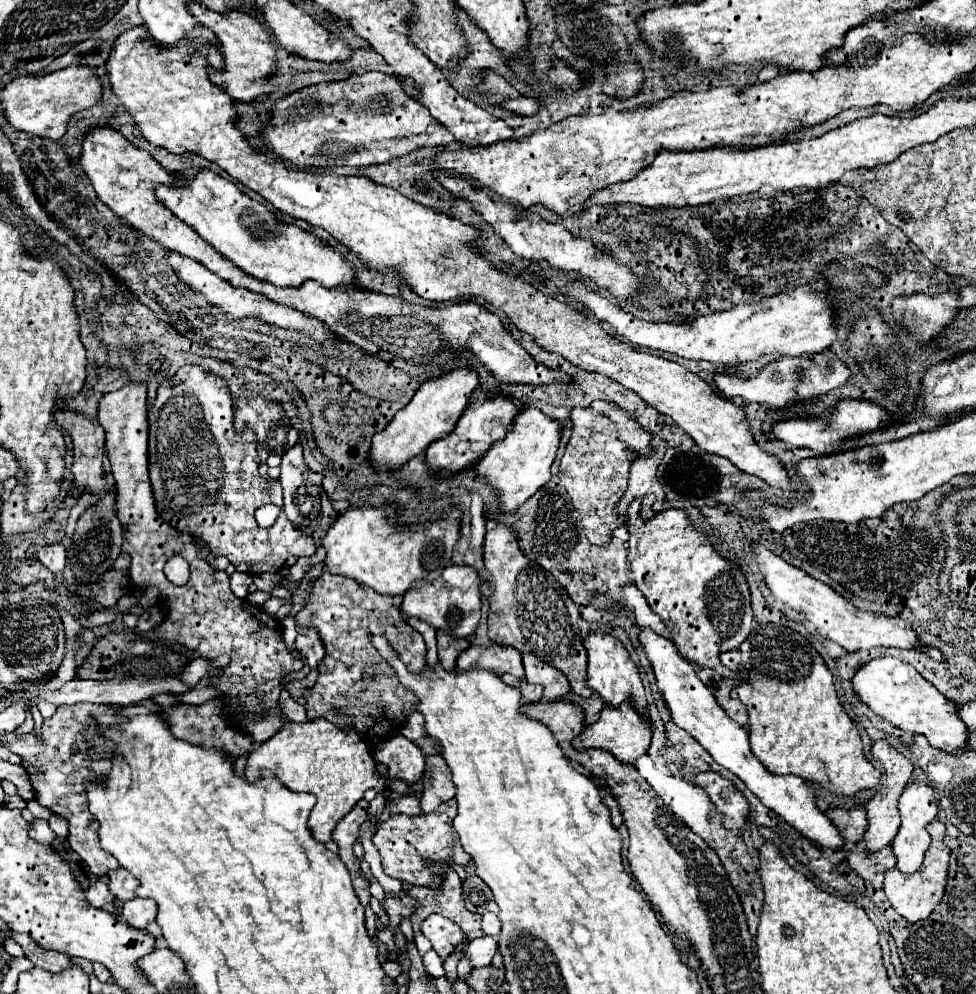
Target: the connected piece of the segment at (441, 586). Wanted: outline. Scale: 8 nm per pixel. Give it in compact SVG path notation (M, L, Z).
M450 565L444 573L434 581L418 581L402 599L400 611L408 617L418 617L420 621L432 625L440 633L448 633L456 639L468 639L474 635L480 621L480 591L478 591L478 575L472 567L466 565Z

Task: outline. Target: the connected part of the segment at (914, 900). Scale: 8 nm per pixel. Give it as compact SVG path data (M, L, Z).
M932 821L926 829L928 829L928 833L932 837L932 843L930 843L930 847L926 851L926 857L924 857L922 867L914 875L902 875L896 867L894 869L888 869L886 875L884 875L884 885L882 885L888 901L892 903L892 909L898 915L902 915L908 923L916 923L920 919L926 919L934 911L934 907L942 899L944 885L946 885L946 875L948 875L950 851L942 843L942 839L944 839L944 825L940 821Z

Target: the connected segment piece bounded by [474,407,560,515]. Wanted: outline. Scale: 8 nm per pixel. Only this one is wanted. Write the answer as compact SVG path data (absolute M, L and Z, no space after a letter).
M528 407L516 415L516 421L506 437L496 441L496 445L492 445L488 453L484 453L484 457L474 465L478 477L498 493L498 509L502 513L516 513L526 499L530 499L538 489L542 489L542 485L550 481L550 465L556 457L558 441L560 425L542 411Z

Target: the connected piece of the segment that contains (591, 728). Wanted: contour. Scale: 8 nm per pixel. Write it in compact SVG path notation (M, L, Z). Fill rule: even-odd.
M624 703L616 709L612 707L604 707L602 715L596 723L588 725L578 737L576 737L576 749L604 749L608 753L612 753L618 761L626 763L626 765L634 765L636 759L640 755L646 755L648 747L650 747L650 739L652 739L652 729L650 729L650 721L640 717L632 705Z

